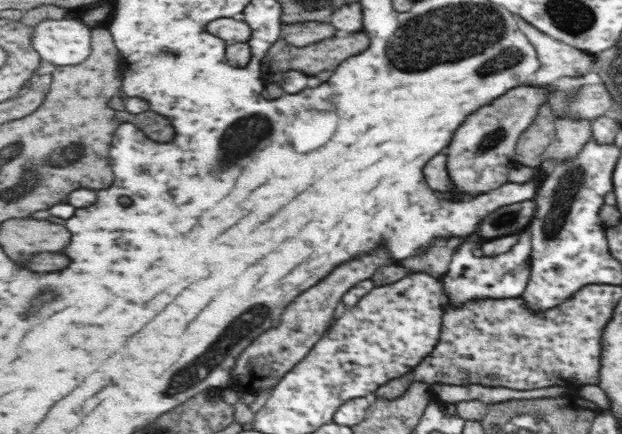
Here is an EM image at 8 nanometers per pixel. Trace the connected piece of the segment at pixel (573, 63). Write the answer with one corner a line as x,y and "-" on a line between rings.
516,16
519,30
534,45
541,67
528,85
548,85
562,77
584,78
597,71
597,55
549,37
522,17

